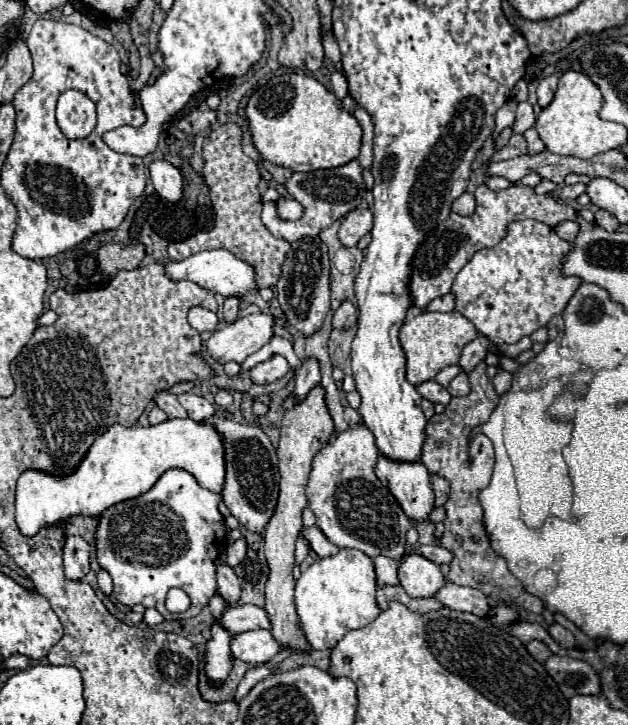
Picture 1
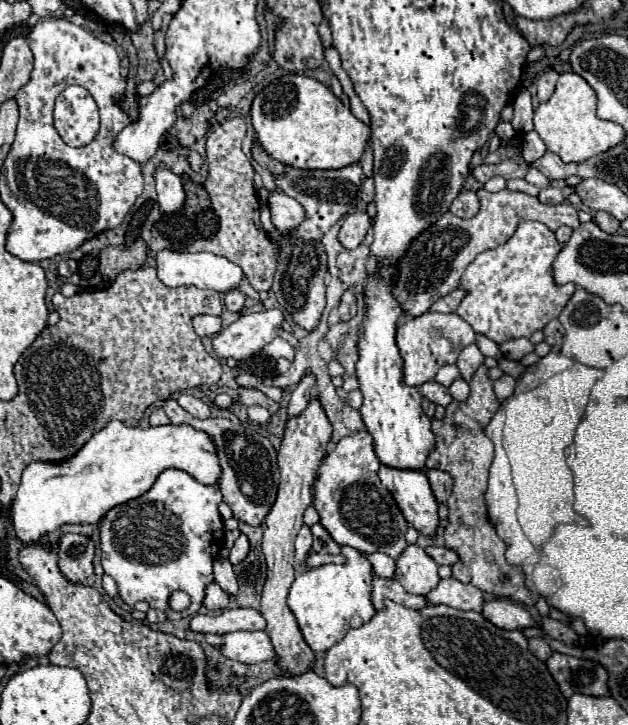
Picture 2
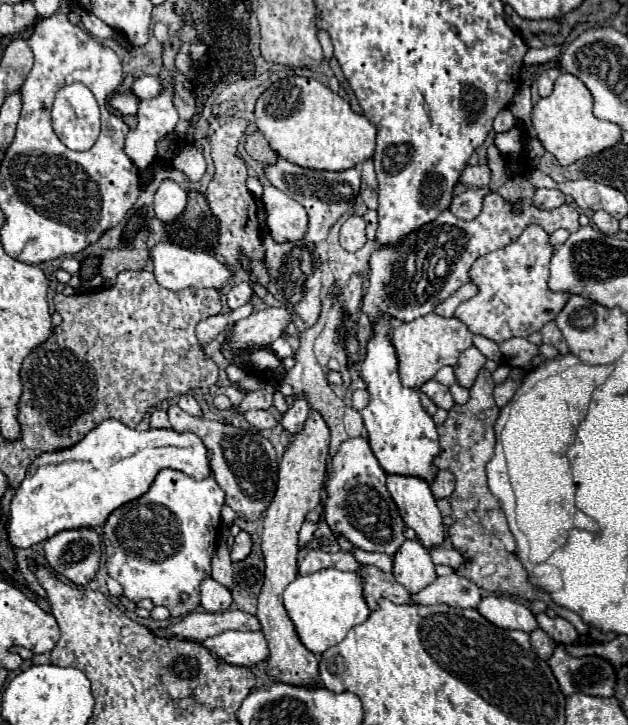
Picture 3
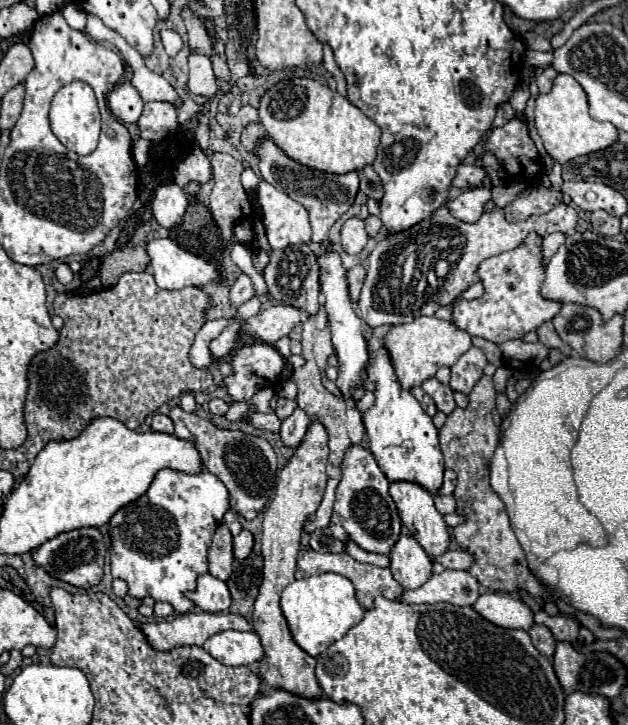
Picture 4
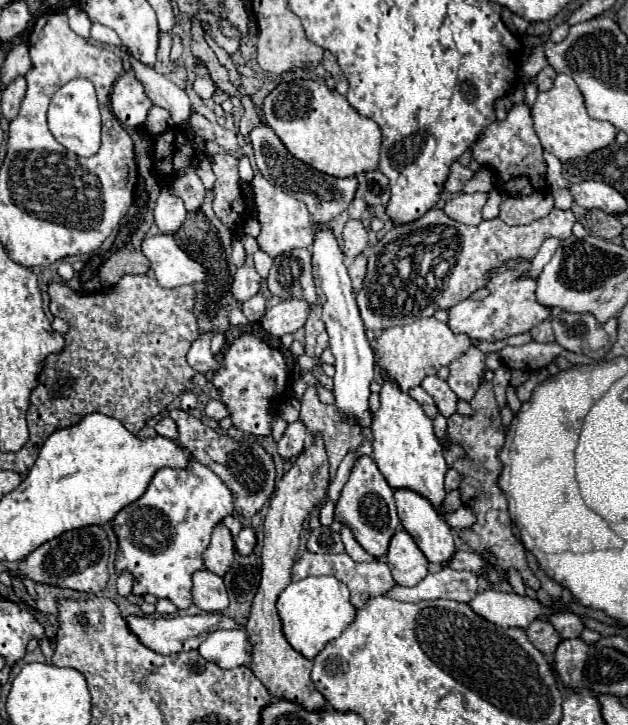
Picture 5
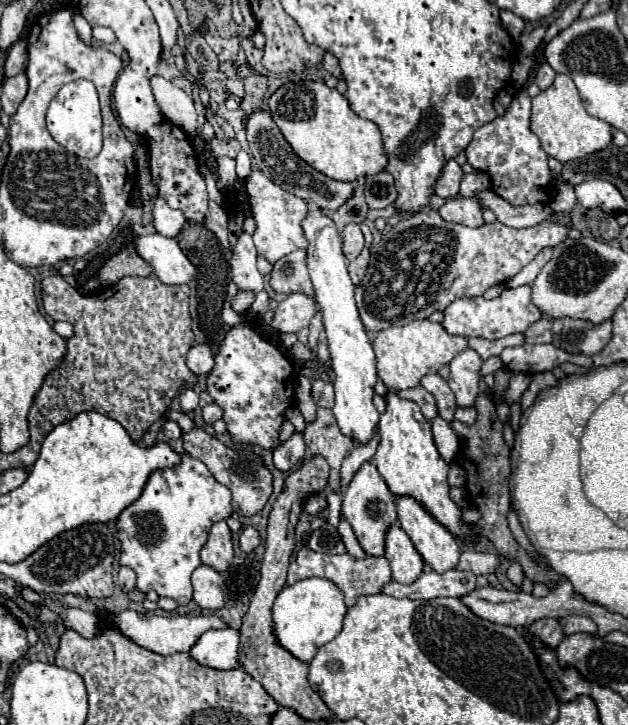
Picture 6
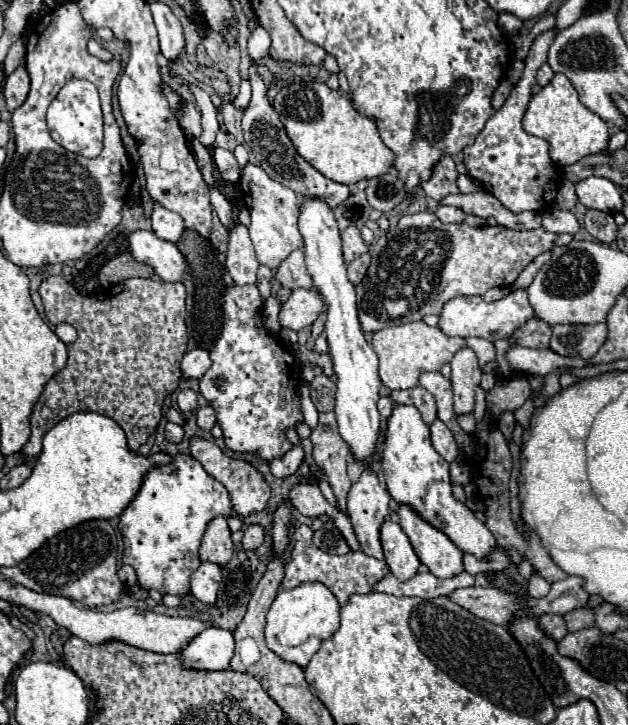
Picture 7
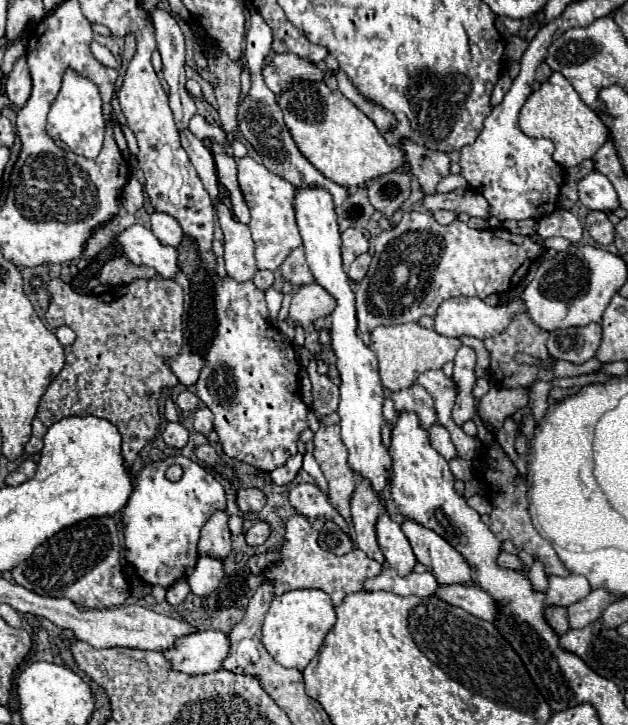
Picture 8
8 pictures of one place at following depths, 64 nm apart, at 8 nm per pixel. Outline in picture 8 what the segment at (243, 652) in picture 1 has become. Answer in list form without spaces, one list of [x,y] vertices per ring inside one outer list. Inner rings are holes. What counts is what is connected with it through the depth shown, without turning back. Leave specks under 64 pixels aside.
[[[216,630],[192,632],[180,636],[180,640],[162,654],[176,672],[208,674],[220,670],[220,664],[228,654],[228,638],[224,632]]]

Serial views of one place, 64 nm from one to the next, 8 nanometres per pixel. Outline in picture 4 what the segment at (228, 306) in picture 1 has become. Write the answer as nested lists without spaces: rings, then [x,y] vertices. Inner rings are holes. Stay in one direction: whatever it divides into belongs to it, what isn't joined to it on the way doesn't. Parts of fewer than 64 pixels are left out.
[[[240,274],[234,282],[234,286],[230,288],[230,304],[232,306],[240,306],[244,304],[246,300],[250,300],[254,296],[254,284],[252,280],[246,276],[246,274]]]

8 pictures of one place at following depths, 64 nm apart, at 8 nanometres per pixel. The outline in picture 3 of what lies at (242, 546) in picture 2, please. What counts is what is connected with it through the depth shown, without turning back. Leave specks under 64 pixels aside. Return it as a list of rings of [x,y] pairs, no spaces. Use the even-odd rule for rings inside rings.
[[[240,530],[240,534],[234,538],[234,546],[232,546],[232,560],[238,562],[238,560],[244,560],[248,554],[250,554],[250,548],[252,548],[252,538],[248,532]]]

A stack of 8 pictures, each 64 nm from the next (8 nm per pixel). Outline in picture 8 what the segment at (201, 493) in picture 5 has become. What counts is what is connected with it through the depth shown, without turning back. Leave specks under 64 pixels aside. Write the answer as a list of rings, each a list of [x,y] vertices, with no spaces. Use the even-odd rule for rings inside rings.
[[[170,456],[144,466],[134,478],[134,490],[122,514],[126,560],[136,568],[146,584],[170,588],[180,578],[186,578],[196,566],[200,530],[212,512],[224,510],[224,506],[226,494],[222,484],[190,458]],[[172,464],[180,464],[184,470],[180,482],[170,482],[164,476],[166,468]]]

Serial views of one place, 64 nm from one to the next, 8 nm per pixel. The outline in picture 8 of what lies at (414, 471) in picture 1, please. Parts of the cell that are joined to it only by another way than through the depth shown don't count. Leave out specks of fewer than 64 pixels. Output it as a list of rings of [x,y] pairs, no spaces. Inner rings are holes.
[[[404,520],[402,530],[412,544],[416,560],[424,564],[440,584],[474,584],[468,562],[442,536],[412,520]]]

